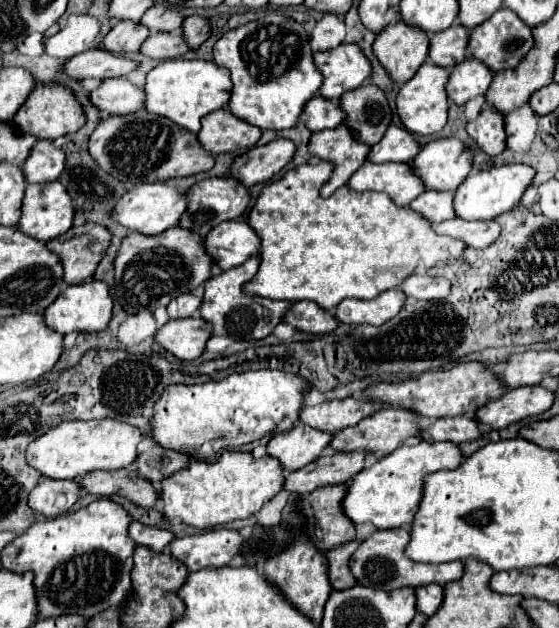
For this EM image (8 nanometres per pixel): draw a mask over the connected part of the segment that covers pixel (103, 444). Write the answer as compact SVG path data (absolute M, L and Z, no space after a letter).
M111 418L89 420L89 422L79 422L79 420L63 422L47 430L43 436L39 436L29 444L27 462L29 466L37 468L43 476L53 480L81 478L83 474L89 474L93 470L119 470L135 462L135 458L139 456L137 444L145 436L147 434L141 432L137 426Z

